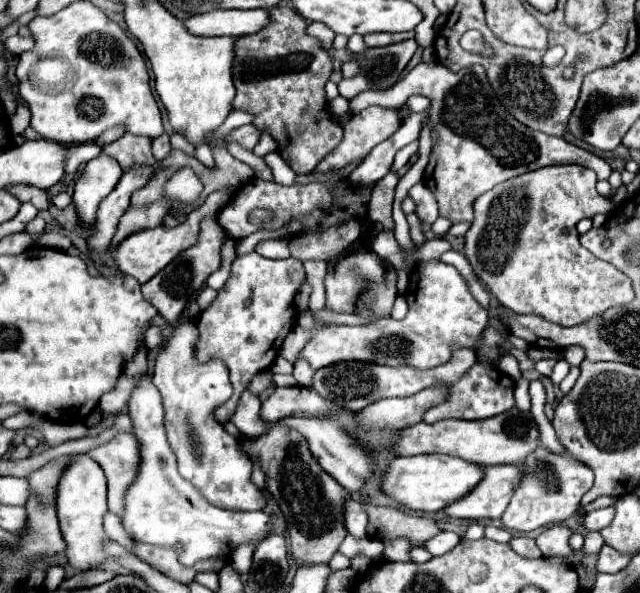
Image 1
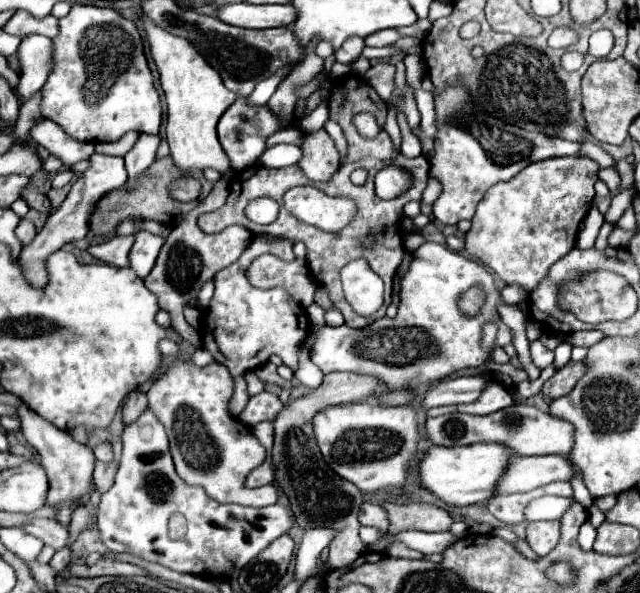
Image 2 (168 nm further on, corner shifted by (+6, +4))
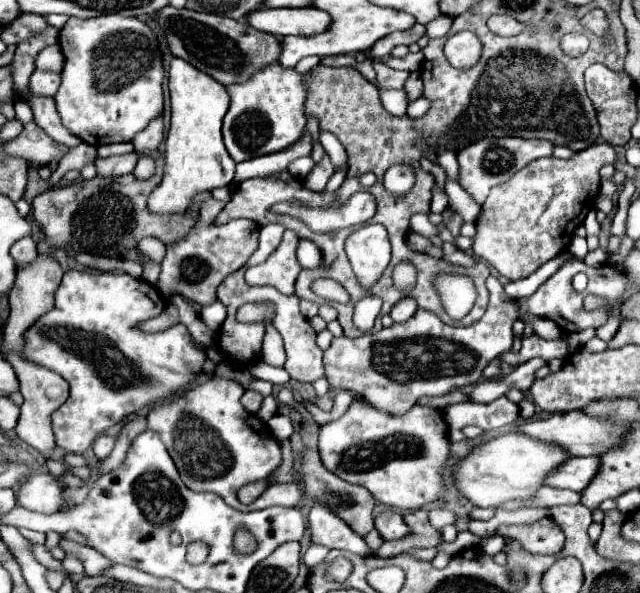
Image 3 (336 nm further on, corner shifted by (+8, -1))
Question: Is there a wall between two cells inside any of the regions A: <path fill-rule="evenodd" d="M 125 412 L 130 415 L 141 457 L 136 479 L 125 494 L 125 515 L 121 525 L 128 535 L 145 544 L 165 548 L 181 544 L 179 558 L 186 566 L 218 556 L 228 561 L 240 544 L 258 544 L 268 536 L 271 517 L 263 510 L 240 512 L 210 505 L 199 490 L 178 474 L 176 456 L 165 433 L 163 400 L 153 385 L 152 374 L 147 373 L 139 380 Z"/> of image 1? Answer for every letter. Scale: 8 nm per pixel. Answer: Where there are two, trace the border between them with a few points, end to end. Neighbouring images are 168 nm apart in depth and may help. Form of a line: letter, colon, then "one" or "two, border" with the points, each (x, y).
A: one

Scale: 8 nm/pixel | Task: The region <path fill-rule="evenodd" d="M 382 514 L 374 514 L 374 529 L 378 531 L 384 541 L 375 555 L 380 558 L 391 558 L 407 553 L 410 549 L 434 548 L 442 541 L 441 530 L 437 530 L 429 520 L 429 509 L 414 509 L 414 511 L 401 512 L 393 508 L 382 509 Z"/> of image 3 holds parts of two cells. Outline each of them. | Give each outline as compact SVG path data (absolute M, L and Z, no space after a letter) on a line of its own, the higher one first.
M393 508L382 509L382 514L374 514L374 529L385 541L397 540L410 533L409 526L404 522L403 512Z
M429 509L403 512L403 518L409 526L410 533L397 540L384 541L376 551L376 556L391 558L414 548L434 548L442 541L441 530L437 530L429 520Z

